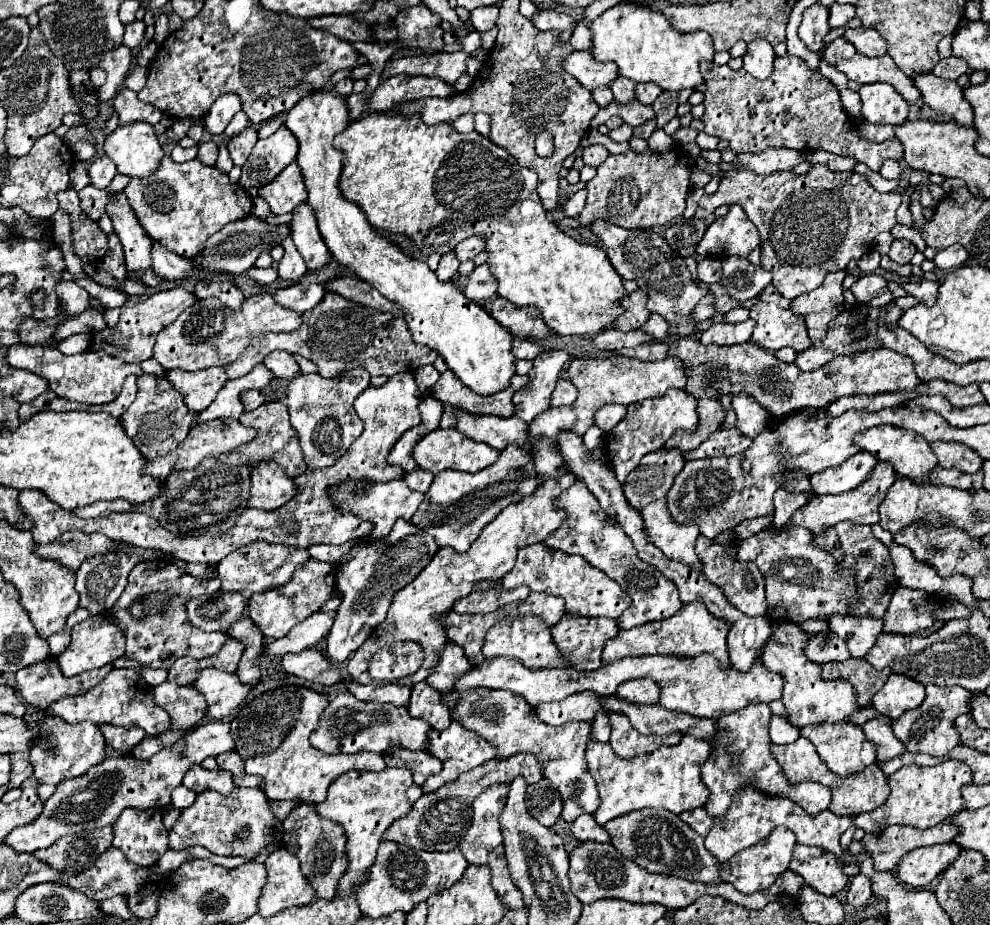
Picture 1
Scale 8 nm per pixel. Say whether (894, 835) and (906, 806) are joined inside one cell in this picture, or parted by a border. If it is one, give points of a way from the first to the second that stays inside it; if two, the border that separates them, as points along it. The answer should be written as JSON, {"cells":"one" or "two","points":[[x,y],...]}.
{"cells":"two","points":[[866,833],[873,834],[873,832],[880,832],[894,825],[909,825],[910,827],[924,830],[937,827],[946,819],[950,819]]}

